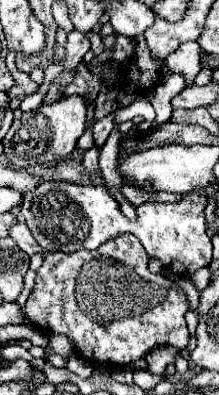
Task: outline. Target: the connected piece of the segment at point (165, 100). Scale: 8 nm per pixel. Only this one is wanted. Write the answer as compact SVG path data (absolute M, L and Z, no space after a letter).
M168 74L158 80L158 86L154 88L154 98L152 106L156 110L156 124L164 124L172 116L172 104L170 100L184 90L184 78L178 74Z

